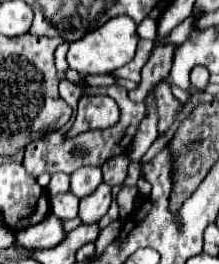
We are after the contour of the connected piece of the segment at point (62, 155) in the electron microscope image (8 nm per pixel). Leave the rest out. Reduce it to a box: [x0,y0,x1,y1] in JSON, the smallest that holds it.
[24,86,146,176]

